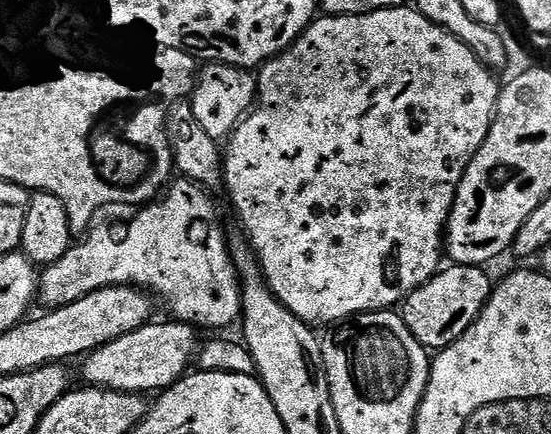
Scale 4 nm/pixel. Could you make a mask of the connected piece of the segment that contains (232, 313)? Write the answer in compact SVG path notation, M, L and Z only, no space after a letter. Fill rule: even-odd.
M179 177L166 188L162 197L140 206L136 210L139 212L132 219L130 206L116 205L106 208L105 213L94 220L85 238L79 241L84 243L76 242L65 253L65 257L42 268L38 302L43 302L44 308L54 309L69 305L97 289L138 287L167 299L172 313L175 314L172 316L178 322L190 323L196 329L238 324L243 310L239 272L235 270L235 260L229 250L229 243L227 247L227 239L223 236L223 227L219 224L215 203L207 195L210 195L208 188Z

